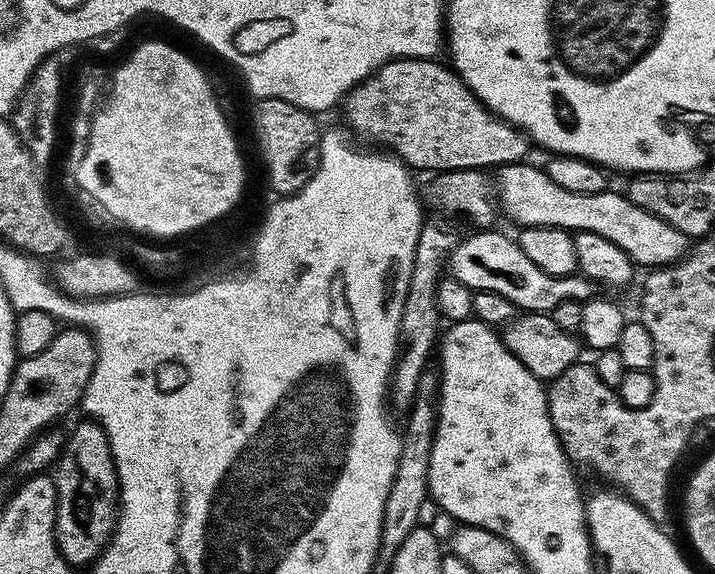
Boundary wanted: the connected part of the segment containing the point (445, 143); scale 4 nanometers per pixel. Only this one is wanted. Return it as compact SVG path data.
M432 58L392 60L356 85L342 101L342 116L351 135L357 141L365 140L368 143L365 145L383 146L389 153L403 160L409 169L429 168L432 174L456 171L459 168L501 168L525 161L529 157L529 150L532 150L531 139L484 107L451 67L443 68L436 63L440 62Z

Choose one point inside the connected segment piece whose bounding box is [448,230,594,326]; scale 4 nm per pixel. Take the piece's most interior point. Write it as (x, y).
(488, 261)

